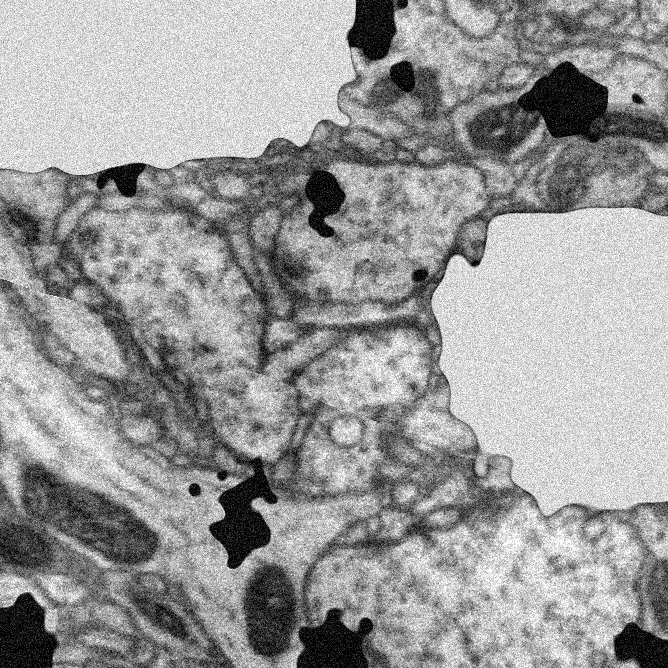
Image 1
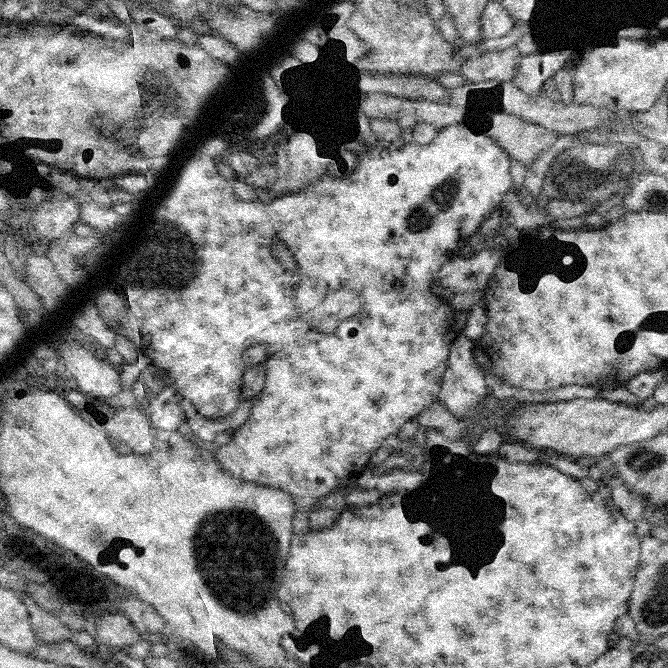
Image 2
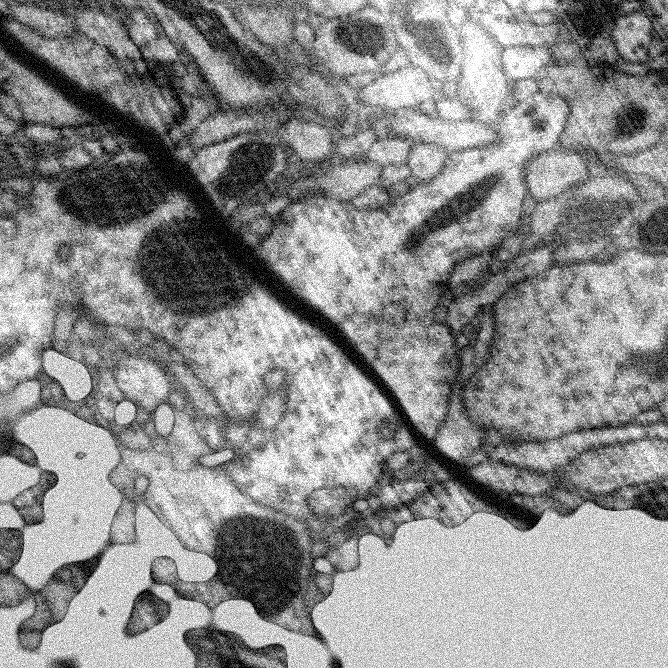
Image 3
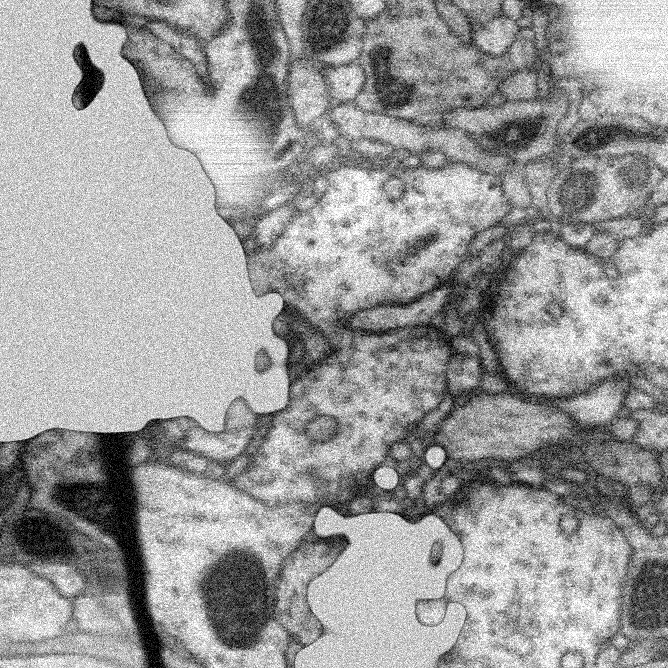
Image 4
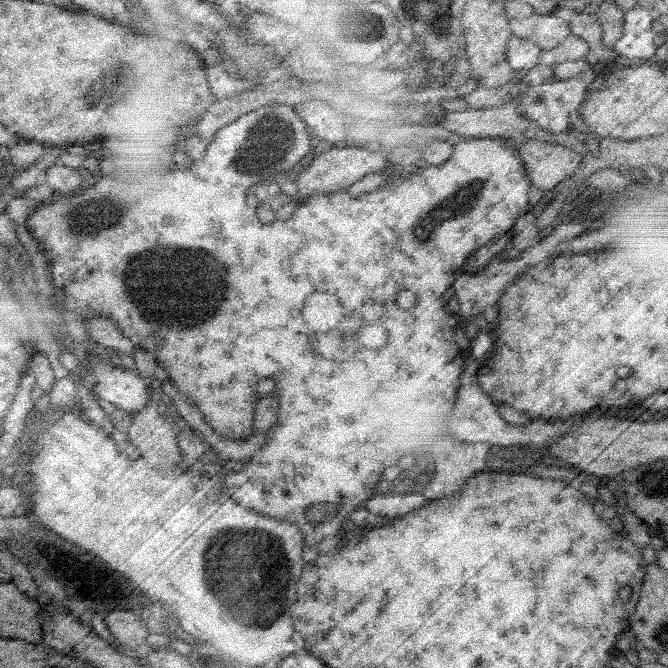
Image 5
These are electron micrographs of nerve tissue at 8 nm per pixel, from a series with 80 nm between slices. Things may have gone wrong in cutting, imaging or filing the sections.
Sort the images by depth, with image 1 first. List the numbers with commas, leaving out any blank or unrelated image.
1, 4, 2, 5, 3

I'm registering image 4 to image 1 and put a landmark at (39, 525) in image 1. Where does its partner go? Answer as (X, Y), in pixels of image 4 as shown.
(55, 514)

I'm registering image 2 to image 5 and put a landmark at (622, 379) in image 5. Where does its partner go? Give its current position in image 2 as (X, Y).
(613, 361)

